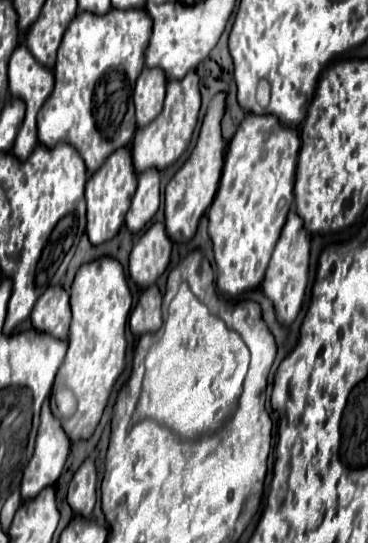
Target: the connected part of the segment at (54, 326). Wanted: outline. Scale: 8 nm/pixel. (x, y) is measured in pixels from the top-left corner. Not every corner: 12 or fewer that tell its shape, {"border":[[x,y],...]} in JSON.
{"border":[[49,287],[31,313],[33,329],[65,341],[69,295]]}

